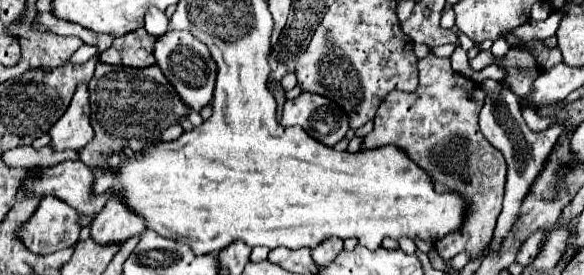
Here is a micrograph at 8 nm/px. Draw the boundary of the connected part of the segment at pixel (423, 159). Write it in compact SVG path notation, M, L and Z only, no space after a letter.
M429 53L419 61L419 87L415 93L389 93L375 115L373 131L363 139L361 149L377 149L395 145L413 163L425 169L435 185L435 191L457 191L465 203L465 219L461 229L435 241L435 251L445 259L467 251L471 259L491 243L495 221L501 213L507 163L479 131L479 111L485 103L485 91L475 81L451 69L449 59L439 59Z

